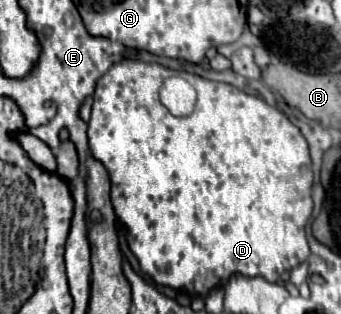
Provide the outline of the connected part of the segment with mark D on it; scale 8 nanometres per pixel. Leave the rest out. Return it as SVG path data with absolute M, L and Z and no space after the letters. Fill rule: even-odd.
M121 60L109 68L109 72L97 82L95 94L93 94L93 112L88 122L87 137L92 156L95 156L103 166L107 168L111 176L111 202L115 208L117 218L123 222L127 228L127 244L131 252L137 256L139 266L145 274L149 274L155 284L169 286L181 292L187 292L189 296L207 296L213 288L223 286L231 276L241 274L241 276L261 276L269 282L279 280L279 276L287 270L297 268L301 262L309 258L309 244L305 236L305 224L313 212L313 200L311 200L311 184L313 184L313 170L311 170L311 158L309 158L309 148L307 142L301 134L301 130L277 108L269 106L263 98L257 98L253 94L245 94L243 90L223 84L223 82L213 82L205 80L197 74L189 74L185 70L171 70L159 64L147 64L141 60ZM169 76L183 76L197 88L197 106L191 116L173 116L167 112L165 106L159 102L159 88L165 78Z

